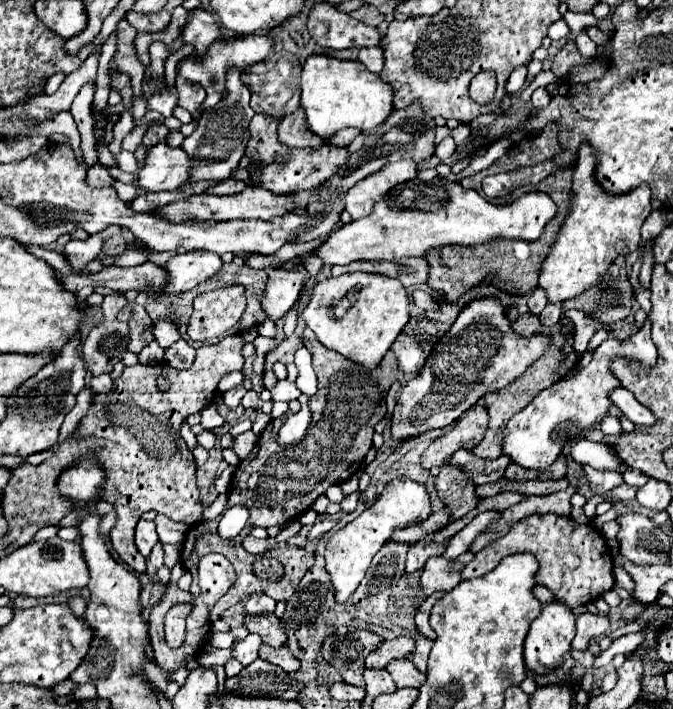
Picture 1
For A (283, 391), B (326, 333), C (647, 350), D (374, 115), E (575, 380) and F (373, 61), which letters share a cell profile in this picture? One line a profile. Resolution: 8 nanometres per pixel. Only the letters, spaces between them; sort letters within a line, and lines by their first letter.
A
B
C E
D
F

